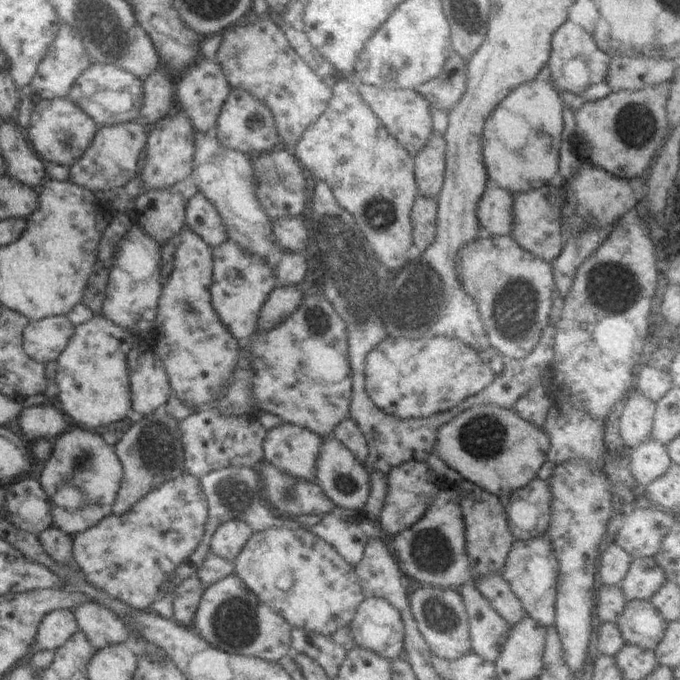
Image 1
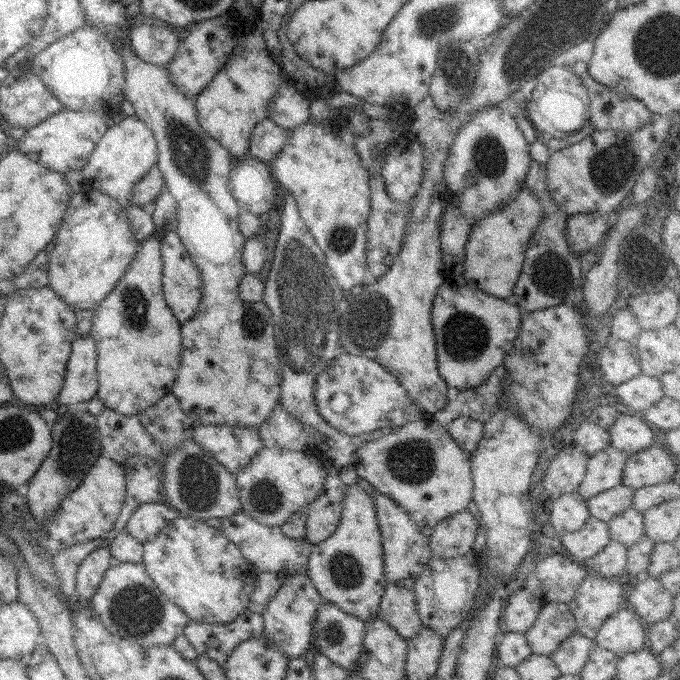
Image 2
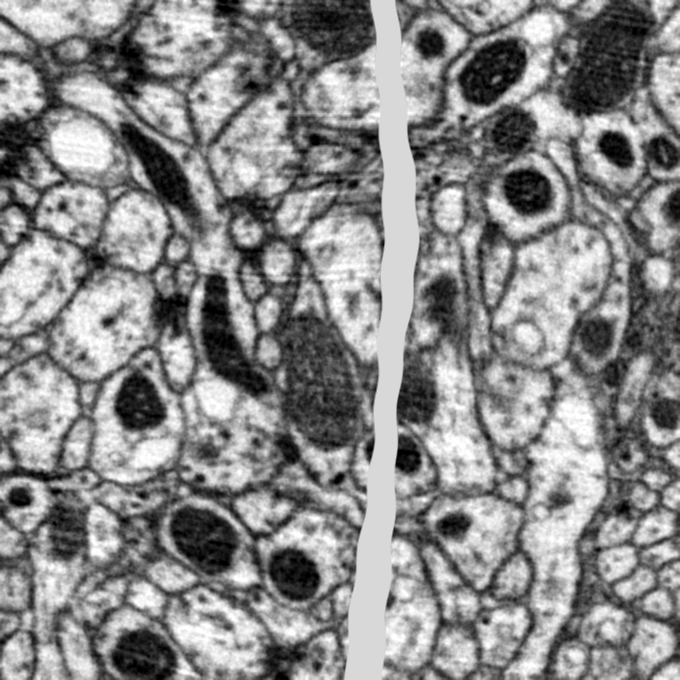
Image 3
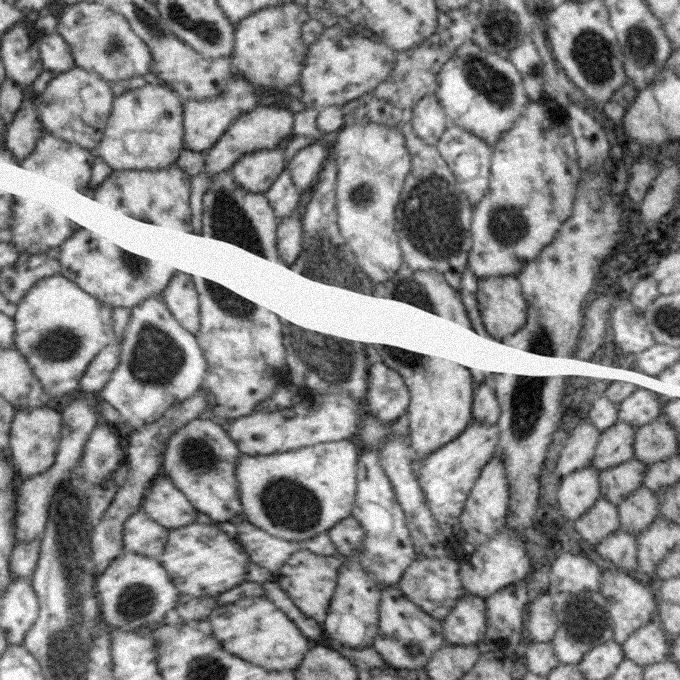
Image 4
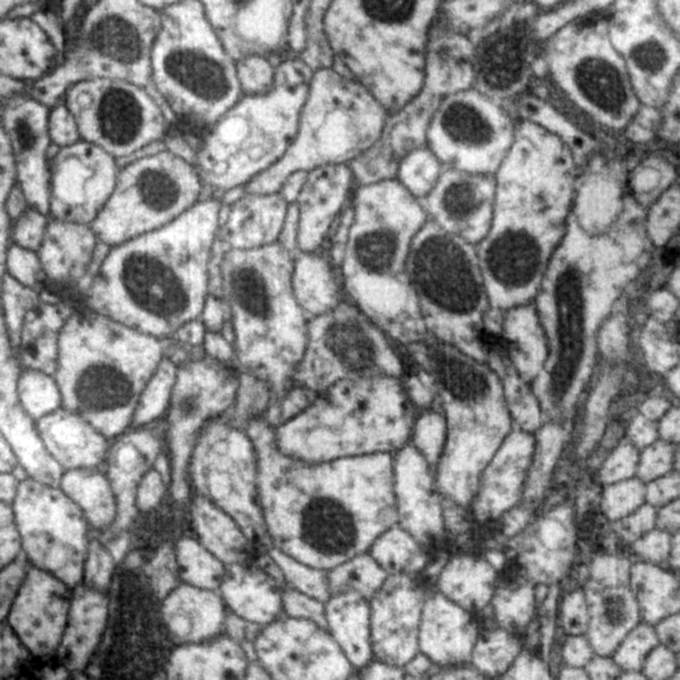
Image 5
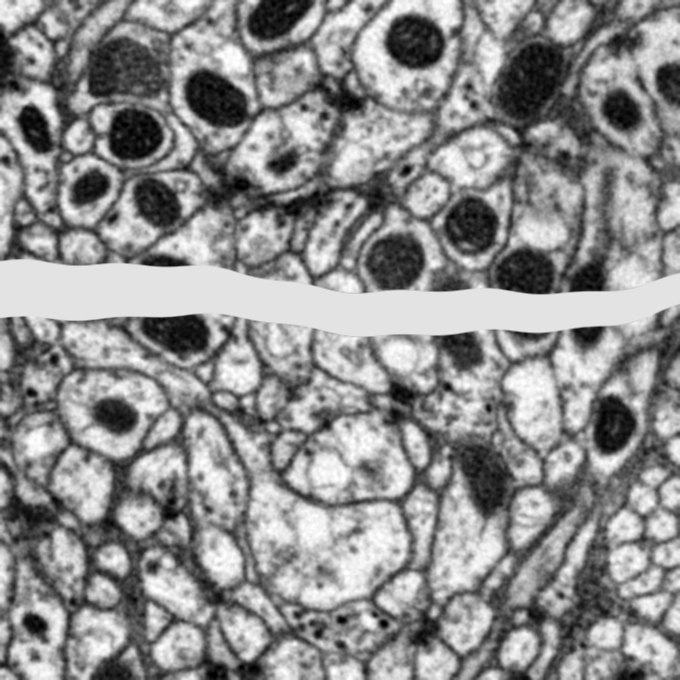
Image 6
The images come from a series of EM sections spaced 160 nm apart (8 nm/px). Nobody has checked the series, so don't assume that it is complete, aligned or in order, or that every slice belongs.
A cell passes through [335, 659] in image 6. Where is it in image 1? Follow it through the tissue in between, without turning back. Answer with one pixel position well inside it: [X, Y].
[378, 627]

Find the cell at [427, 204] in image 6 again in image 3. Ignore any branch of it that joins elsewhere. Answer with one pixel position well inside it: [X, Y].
[448, 208]

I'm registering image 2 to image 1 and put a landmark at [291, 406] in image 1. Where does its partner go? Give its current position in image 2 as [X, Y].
[223, 409]

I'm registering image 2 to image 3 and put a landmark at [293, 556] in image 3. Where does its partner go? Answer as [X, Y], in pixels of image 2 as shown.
[267, 482]

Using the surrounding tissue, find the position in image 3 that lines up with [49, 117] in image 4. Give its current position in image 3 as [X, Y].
[41, 222]

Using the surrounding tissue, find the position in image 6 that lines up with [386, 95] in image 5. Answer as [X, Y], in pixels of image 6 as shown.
[404, 124]

